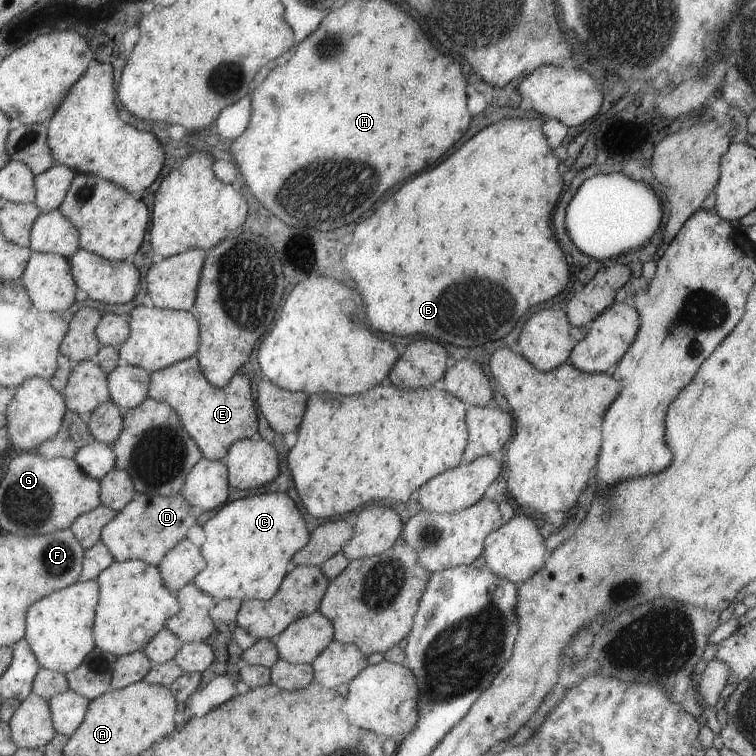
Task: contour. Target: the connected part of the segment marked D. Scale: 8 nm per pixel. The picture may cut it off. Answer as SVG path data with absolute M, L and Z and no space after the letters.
M140 493L118 510L115 518L105 523L100 530L99 540L118 563L139 559L145 564L157 567L163 555L175 543L186 538L187 529L194 524L196 515L194 508L185 502L180 493L173 497Z

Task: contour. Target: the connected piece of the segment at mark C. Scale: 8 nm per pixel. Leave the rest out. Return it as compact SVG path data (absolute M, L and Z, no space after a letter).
M282 492L247 496L227 502L206 520L202 526L204 542L200 547L206 565L193 580L193 584L205 594L219 599L263 599L275 594L287 572L287 562L309 540L310 533L305 527L299 509Z

